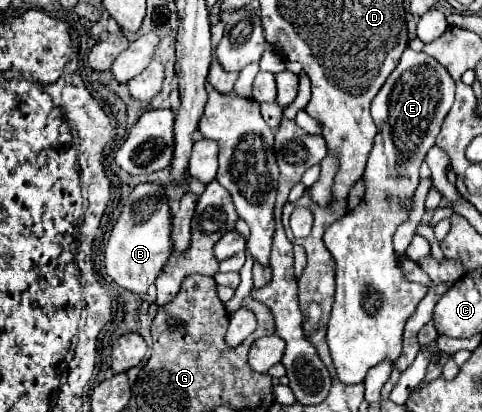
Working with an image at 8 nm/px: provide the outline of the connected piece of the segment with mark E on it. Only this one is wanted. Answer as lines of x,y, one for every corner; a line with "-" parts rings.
410,48
404,50
396,70
388,76
376,98
372,100
372,118
378,126
378,134
374,140
374,148
370,152
364,182
366,182
366,198
344,218
336,220
324,232
324,246
332,254
336,262
336,300
332,306
332,316
326,328
326,342
330,348
330,356
342,384
360,384
366,380
366,374
376,364
390,360
396,362
402,354
402,330
408,316
416,310
418,302
428,292
426,286
412,284
404,280
400,264
396,262
392,236
396,228
408,220
408,214
402,210
400,200
410,198
418,188
418,170
424,162
426,152
434,146
434,140
440,132
442,120
454,104
454,80
434,58
424,52
414,52

